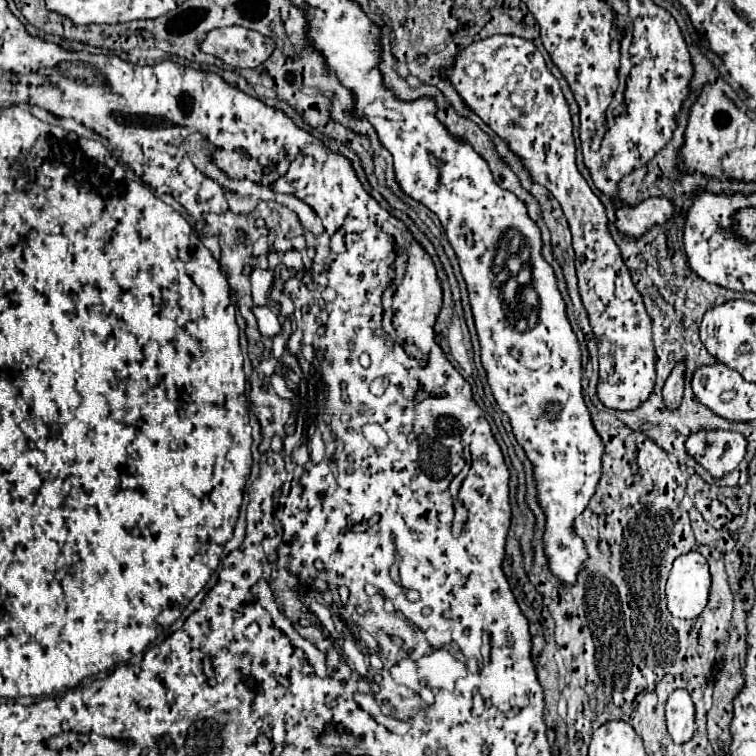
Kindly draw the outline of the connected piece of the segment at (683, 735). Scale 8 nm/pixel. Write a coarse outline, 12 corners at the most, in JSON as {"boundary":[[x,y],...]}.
{"boundary":[[685,689],[667,699],[667,731],[673,743],[695,733],[695,707]]}

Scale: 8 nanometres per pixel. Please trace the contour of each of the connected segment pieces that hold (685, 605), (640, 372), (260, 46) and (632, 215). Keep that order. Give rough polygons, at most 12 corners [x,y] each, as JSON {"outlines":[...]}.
{"outlines":[[[699,551],[673,561],[667,607],[695,619],[709,597],[709,567]],[[465,47],[443,73],[561,203],[605,407],[653,391],[651,317],[575,165],[539,49]],[[245,27],[213,29],[201,49],[231,67],[257,67],[273,39]],[[673,201],[619,207],[617,229],[641,237],[677,215]]]}

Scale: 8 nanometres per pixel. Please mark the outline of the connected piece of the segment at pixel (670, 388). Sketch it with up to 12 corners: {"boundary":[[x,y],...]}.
{"boundary":[[677,361],[663,385],[667,409],[679,407],[685,389],[685,365]]}

